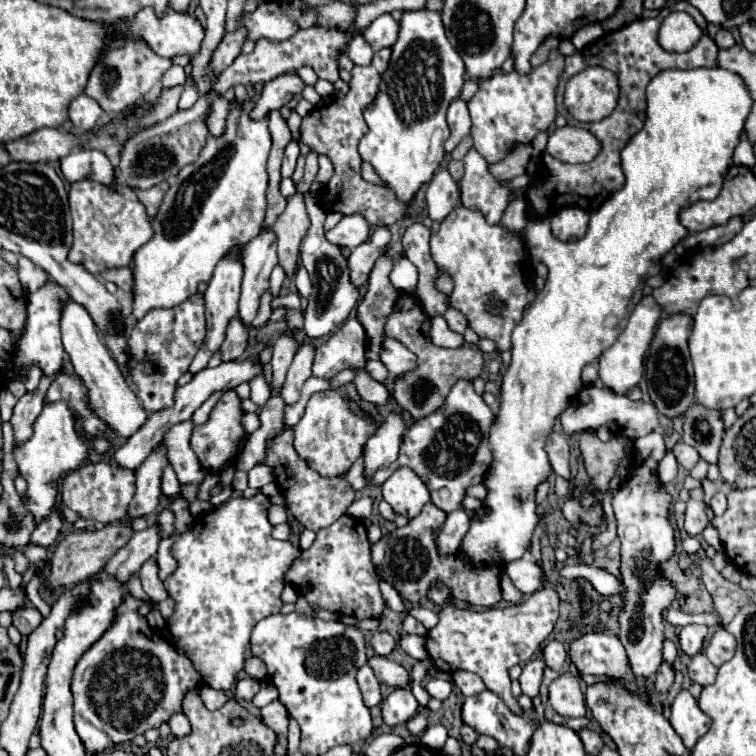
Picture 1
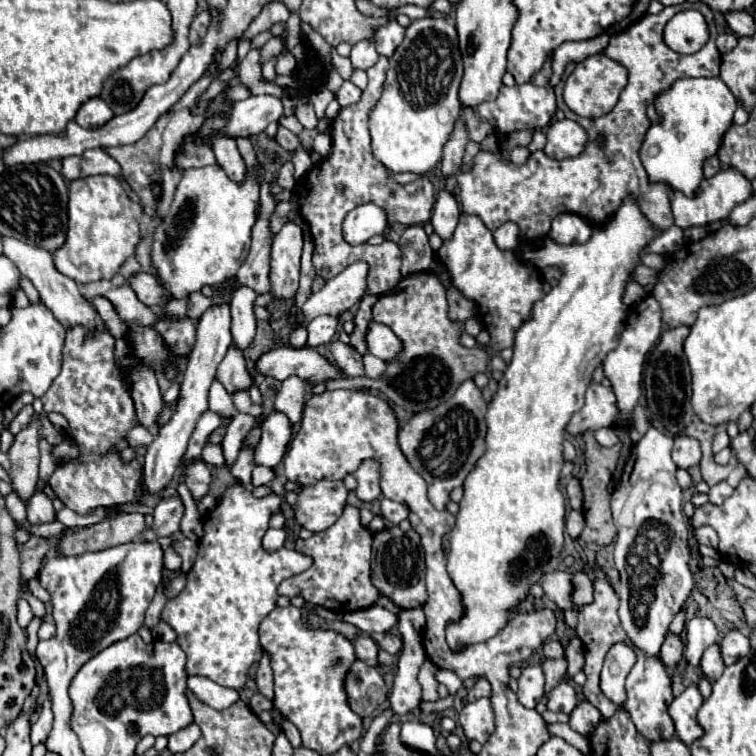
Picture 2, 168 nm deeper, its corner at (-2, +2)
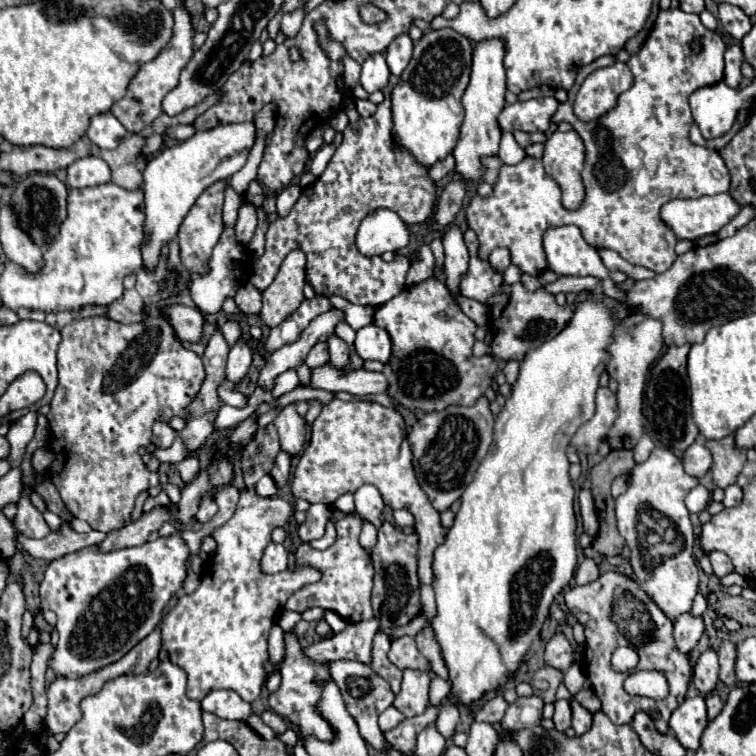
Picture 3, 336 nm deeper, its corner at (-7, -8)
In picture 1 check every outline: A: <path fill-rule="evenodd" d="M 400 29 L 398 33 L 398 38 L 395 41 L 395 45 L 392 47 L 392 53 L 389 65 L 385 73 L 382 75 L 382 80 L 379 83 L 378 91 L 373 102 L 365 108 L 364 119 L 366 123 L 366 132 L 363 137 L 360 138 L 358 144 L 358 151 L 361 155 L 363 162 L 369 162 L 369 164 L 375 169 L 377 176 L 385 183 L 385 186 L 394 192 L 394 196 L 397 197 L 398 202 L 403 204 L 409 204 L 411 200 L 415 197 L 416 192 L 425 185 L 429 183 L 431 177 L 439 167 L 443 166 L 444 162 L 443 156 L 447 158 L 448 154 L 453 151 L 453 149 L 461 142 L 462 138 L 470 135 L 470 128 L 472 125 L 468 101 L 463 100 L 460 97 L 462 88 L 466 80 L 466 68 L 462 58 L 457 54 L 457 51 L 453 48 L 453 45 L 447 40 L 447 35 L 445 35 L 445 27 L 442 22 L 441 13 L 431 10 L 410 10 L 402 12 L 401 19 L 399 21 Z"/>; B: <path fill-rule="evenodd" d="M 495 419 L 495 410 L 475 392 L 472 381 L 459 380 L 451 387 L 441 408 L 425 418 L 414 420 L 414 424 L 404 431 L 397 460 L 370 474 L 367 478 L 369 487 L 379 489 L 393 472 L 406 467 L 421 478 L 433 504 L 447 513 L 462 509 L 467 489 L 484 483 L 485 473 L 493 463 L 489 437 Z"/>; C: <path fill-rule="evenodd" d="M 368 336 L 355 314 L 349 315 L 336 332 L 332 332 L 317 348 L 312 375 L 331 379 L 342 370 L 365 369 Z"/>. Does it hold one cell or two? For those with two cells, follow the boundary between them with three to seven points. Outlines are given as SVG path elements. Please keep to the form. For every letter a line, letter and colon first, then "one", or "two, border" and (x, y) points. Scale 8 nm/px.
A: two, border (459, 97), (448, 104), (445, 113), (449, 128), (444, 141), (447, 155)
B: one
C: one

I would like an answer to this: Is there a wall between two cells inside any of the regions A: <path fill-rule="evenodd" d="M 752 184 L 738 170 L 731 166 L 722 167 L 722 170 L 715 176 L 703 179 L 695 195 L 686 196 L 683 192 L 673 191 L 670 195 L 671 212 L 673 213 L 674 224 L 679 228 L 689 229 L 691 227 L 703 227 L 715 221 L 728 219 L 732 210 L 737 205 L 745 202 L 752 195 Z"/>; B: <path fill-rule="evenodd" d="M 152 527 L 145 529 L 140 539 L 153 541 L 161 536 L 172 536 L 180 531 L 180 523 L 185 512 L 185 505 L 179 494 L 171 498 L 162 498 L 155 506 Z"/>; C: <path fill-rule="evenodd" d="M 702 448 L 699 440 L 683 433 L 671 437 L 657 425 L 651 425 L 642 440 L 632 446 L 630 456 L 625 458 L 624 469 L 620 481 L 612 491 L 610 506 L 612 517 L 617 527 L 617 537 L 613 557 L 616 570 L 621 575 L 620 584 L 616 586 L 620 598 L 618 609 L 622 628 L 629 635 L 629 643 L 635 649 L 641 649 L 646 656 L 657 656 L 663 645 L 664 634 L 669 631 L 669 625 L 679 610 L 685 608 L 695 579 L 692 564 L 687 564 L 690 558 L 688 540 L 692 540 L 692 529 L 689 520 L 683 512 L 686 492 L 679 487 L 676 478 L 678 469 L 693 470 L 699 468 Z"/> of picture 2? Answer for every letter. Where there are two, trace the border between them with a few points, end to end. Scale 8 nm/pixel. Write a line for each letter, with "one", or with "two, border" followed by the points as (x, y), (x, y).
A: one
B: one
C: two, border (674, 437), (671, 459), (678, 468)

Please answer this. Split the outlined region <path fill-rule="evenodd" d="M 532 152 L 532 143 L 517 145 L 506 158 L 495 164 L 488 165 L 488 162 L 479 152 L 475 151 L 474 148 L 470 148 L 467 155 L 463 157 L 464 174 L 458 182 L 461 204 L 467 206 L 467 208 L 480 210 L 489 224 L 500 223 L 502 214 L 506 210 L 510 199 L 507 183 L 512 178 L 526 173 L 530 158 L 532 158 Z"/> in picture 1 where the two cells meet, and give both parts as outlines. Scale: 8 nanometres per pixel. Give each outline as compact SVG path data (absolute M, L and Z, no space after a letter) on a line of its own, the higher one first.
M532 143L517 145L506 158L488 165L489 173L499 183L507 184L512 178L526 173L530 158L532 158L532 152Z
M470 148L463 157L464 174L458 182L461 204L480 210L489 224L498 224L508 206L510 191L488 170L485 158Z

